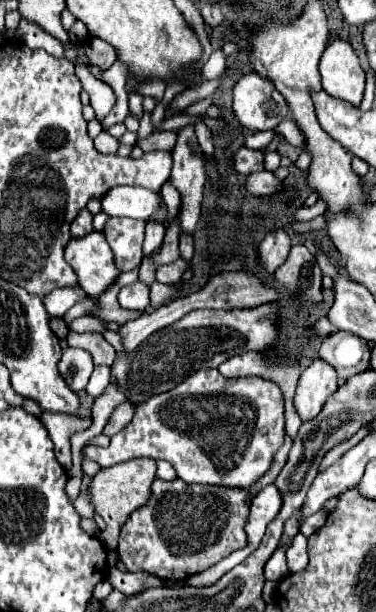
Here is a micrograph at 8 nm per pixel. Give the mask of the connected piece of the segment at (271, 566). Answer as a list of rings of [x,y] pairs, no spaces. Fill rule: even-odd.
[[[279,547],[271,559],[265,565],[265,579],[273,579],[273,581],[281,581],[289,571],[287,571],[287,563],[285,563],[285,551],[287,547]]]

